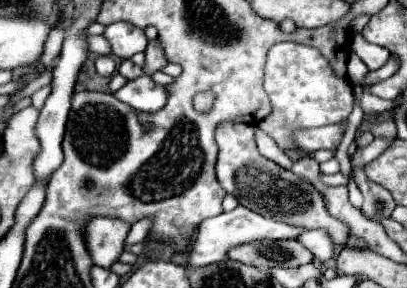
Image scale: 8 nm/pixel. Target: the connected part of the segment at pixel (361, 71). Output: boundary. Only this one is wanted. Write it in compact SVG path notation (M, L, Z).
M350 51L347 62L347 76L349 77L350 81L352 81L354 85L360 86L362 79L364 79L368 72L368 68L362 62L359 56L355 52Z

